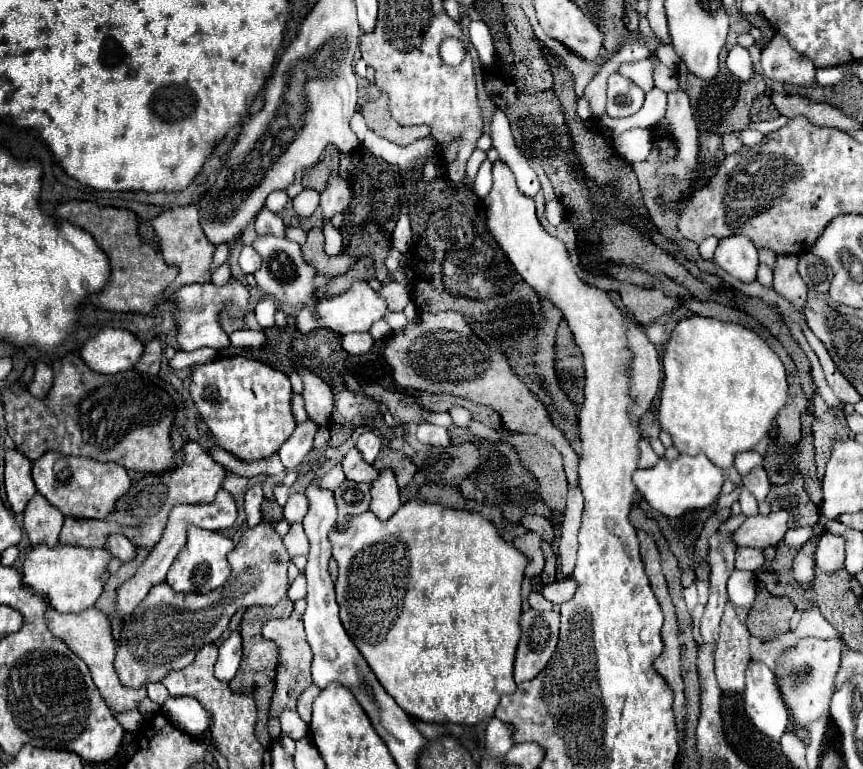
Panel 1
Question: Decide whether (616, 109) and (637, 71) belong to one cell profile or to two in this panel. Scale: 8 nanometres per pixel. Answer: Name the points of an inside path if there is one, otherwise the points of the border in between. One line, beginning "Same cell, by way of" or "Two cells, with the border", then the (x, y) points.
Two cells, with the border (616, 73), (619, 73), (621, 76), (624, 76), (629, 80), (632, 80), (635, 84), (637, 84), (637, 86), (640, 86), (646, 93)

